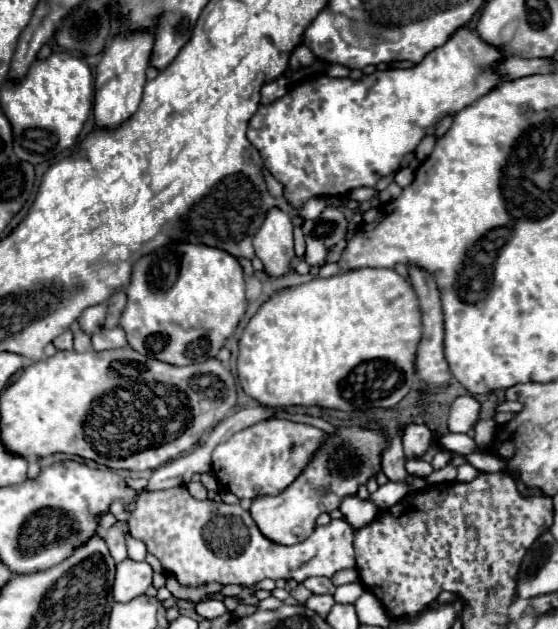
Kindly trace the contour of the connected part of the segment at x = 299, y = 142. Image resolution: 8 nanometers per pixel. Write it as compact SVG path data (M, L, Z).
M461 26L443 46L431 50L413 68L373 72L361 80L321 74L297 84L277 102L259 106L253 120L249 120L247 138L265 160L265 168L283 184L283 196L291 204L297 206L313 196L347 196L351 190L375 186L379 178L395 172L405 154L413 152L425 136L435 134L435 128L445 116L457 114L479 96L491 92L503 80L495 64L505 58L509 56L487 44L473 28Z

